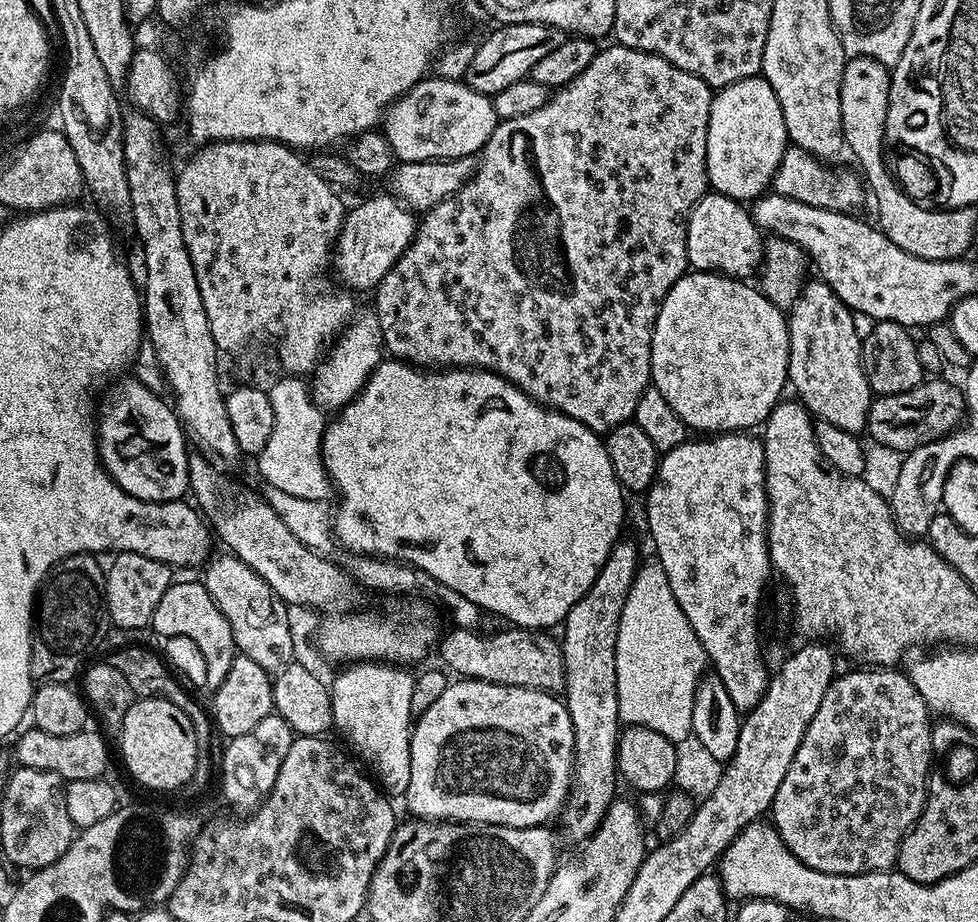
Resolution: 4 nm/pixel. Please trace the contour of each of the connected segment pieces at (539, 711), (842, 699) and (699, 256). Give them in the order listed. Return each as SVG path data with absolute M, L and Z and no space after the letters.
M457 679L440 692L438 702L430 702L424 712L411 725L410 784L406 793L408 808L413 817L437 822L458 824L501 824L507 828L539 828L561 815L572 786L572 759L574 758L574 726L568 708L559 695L539 692L533 688L519 688L505 684L491 684L485 680Z
M884 666L864 671L868 672L848 672L845 676L837 675L832 685L826 690L826 694L822 694L818 714L810 718L810 726L806 726L806 734L798 746L798 754L794 754L794 762L790 762L790 770L786 770L786 778L782 778L782 786L778 786L778 794L774 794L774 802L770 809L771 823L776 833L782 838L784 845L806 866L830 874L883 872L895 865L904 835L916 825L916 819L920 816L920 811L924 809L924 797L928 795L928 774L934 763L932 751L934 724L933 721L928 721L930 713L922 694L918 694L918 690L903 671L889 670Z
M709 190L688 213L686 250L688 263L695 271L752 278L757 275L764 259L764 240L760 229L752 221L749 209L741 201Z

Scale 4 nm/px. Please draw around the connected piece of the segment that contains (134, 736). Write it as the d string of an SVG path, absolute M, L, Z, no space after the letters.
M137 699L126 710L126 718L118 733L120 752L128 772L140 784L168 792L171 788L183 789L194 774L196 765L196 739L190 718L165 700Z

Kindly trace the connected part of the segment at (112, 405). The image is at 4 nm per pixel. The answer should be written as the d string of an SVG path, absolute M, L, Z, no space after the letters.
M119 380L107 389L108 397L98 408L100 463L112 480L134 498L157 502L181 499L189 491L190 450L180 417L167 399L155 396L142 381Z

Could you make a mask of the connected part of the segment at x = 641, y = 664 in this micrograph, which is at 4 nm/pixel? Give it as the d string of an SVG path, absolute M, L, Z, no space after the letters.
M645 559L636 569L618 626L616 673L621 725L649 728L673 742L686 738L692 734L695 690L705 672L702 642L682 614L682 606L674 602L659 560Z

